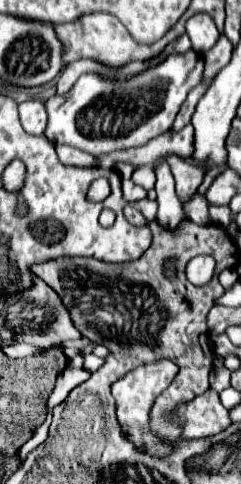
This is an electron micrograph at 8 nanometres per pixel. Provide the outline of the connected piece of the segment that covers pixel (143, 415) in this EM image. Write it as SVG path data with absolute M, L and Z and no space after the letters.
M158 360L158 362L150 362L150 364L142 364L136 370L138 374L126 374L122 376L118 382L112 384L112 396L116 400L116 418L118 424L122 424L122 432L126 434L126 438L140 448L142 452L156 456L156 458L166 458L172 452L172 444L160 440L152 430L150 430L150 410L154 406L154 400L170 386L170 382L176 378L178 374L178 366L172 360Z

